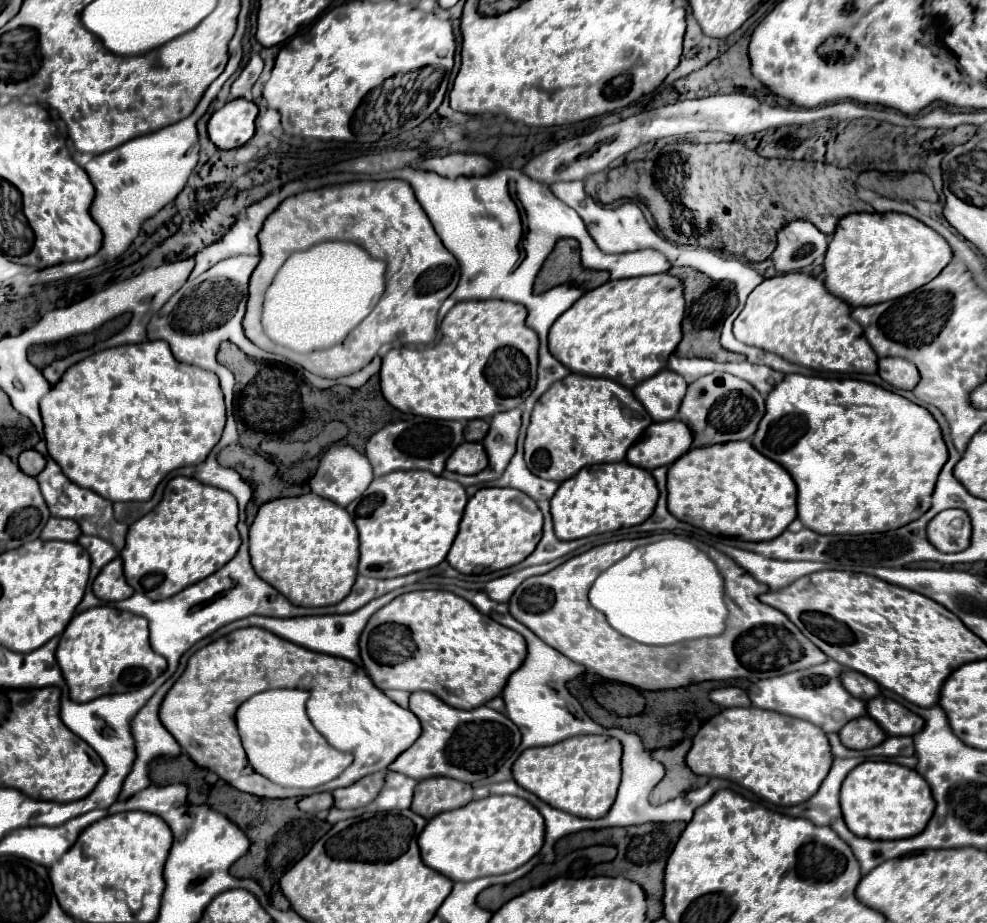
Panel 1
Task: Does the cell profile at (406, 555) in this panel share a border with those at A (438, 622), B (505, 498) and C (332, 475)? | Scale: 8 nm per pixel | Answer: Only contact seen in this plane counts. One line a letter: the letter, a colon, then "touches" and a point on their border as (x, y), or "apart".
A: apart
B: touches (457, 530)
C: touches (362, 494)

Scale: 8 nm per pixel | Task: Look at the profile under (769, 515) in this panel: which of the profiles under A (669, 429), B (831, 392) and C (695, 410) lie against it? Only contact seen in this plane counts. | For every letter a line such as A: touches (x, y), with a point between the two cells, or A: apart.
A: touches (680, 456)
B: touches (782, 467)
C: touches (720, 443)

